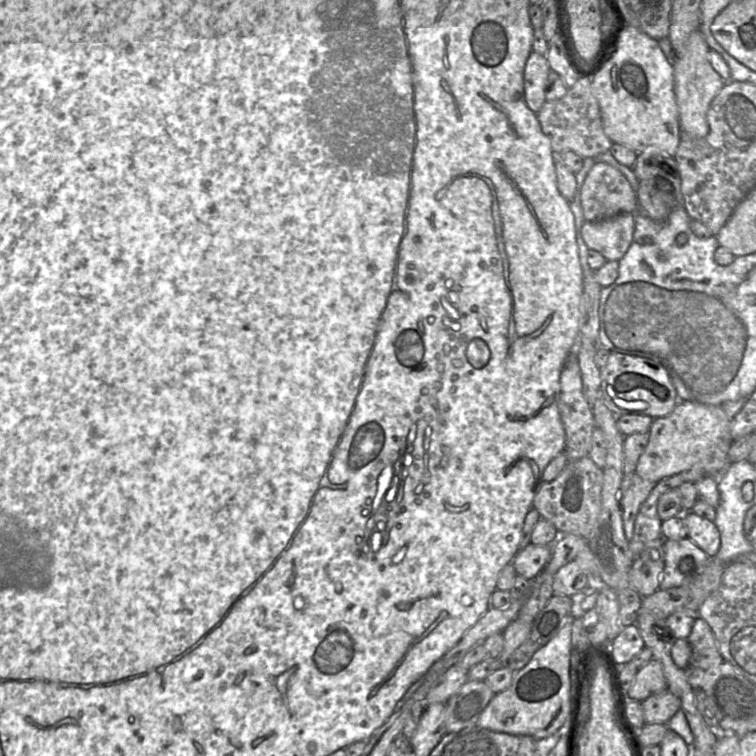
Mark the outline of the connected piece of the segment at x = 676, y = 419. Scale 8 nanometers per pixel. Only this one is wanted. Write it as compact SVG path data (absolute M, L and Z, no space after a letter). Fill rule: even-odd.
M678 401L669 415L654 418L649 429L648 444L638 460L635 473L643 479L658 483L691 467L703 467L705 475L719 477L731 464L728 458L733 442L730 421L721 406Z

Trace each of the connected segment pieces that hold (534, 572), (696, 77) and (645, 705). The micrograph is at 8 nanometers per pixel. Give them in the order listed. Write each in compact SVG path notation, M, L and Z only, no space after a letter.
M529 543L517 553L512 564L519 576L533 580L543 571L551 557L552 546Z
M695 30L689 37L685 46L685 54L676 57L673 62L674 88L679 109L681 131L692 138L700 139L709 133L707 112L712 100L725 85L725 81L714 70L709 60L709 46L702 33Z
M669 689L653 694L641 703L645 724L667 724L681 708L680 699Z

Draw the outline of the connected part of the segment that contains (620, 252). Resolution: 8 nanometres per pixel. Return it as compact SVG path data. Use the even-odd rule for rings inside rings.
M621 213L613 218L598 222L584 221L581 233L589 249L598 251L608 261L619 261L634 242L634 230L634 213Z

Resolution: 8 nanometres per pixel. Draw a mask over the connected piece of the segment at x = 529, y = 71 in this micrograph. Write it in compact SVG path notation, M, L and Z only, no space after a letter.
M531 52L524 70L524 97L527 106L536 114L546 102L546 84L550 72L546 55Z

